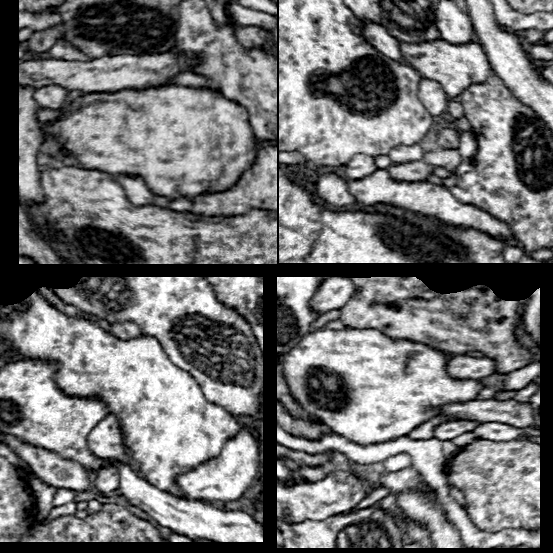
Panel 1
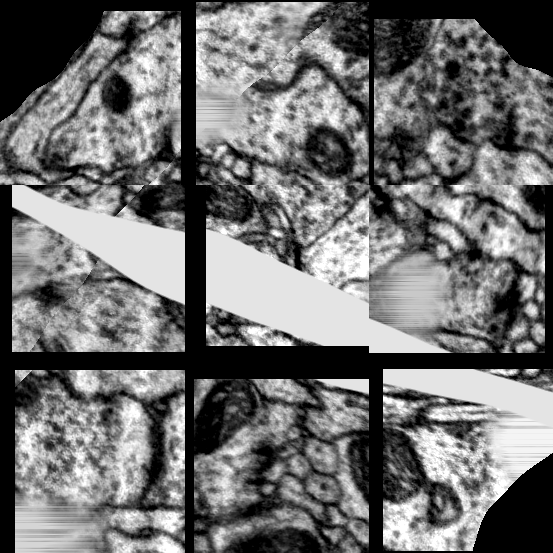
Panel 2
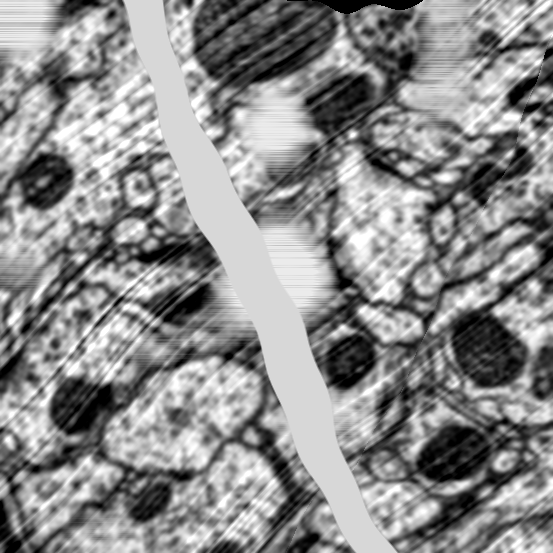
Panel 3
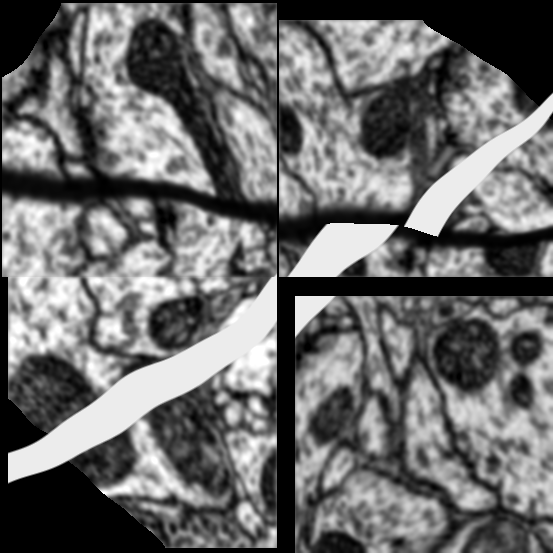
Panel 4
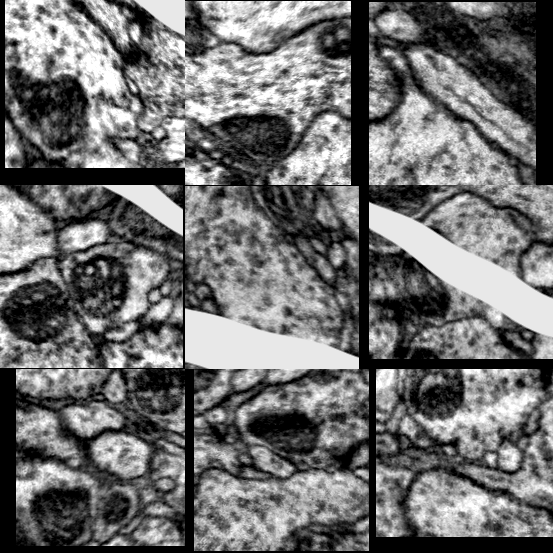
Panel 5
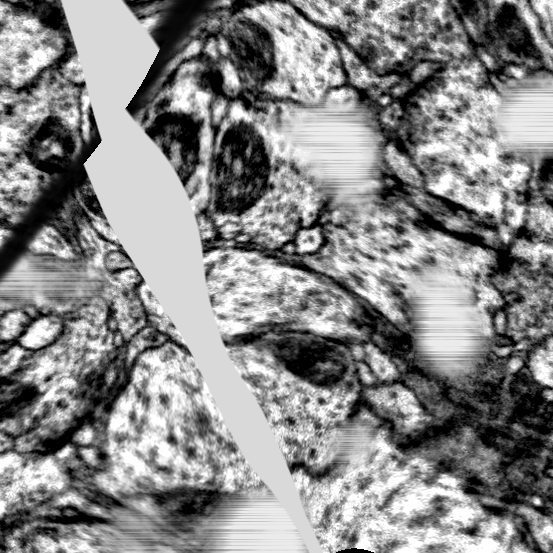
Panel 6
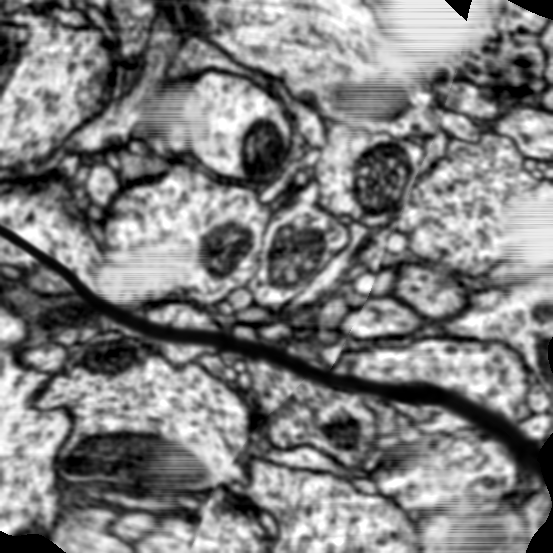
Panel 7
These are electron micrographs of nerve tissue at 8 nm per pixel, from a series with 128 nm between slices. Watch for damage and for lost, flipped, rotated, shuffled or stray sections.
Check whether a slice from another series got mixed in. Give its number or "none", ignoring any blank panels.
none

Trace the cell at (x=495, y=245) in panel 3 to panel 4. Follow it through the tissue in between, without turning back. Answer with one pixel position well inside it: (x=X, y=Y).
(x=150, y=113)

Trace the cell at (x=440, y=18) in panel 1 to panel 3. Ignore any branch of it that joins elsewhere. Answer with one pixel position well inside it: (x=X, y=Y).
(x=430, y=279)

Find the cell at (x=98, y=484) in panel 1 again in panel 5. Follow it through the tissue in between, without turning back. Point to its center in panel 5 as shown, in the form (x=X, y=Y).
(x=548, y=353)

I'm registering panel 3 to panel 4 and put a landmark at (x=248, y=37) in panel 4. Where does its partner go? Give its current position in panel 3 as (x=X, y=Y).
(x=116, y=513)

